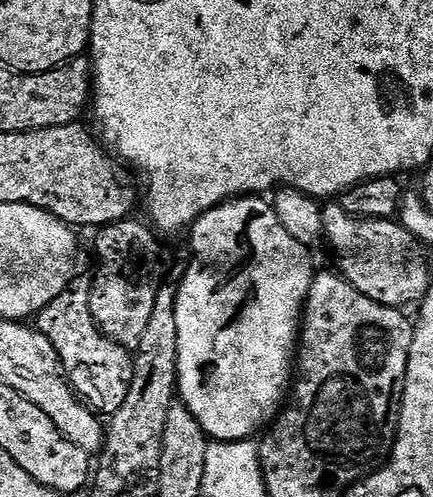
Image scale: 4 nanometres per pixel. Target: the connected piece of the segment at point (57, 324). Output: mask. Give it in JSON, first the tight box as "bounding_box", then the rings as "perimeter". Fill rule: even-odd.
{"bounding_box":[35,282,134,418],"perimeter":[[[74,282],[69,285],[69,289],[55,302],[51,302],[35,318],[36,331],[41,332],[55,346],[55,350],[61,359],[61,367],[68,379],[73,391],[81,397],[84,403],[93,409],[94,413],[108,418],[123,406],[123,401],[127,398],[127,392],[131,390],[131,378],[133,377],[133,358],[134,353],[122,344],[116,344],[111,338],[107,338],[97,329],[97,323],[93,321],[91,306],[89,305],[90,285]]]}

